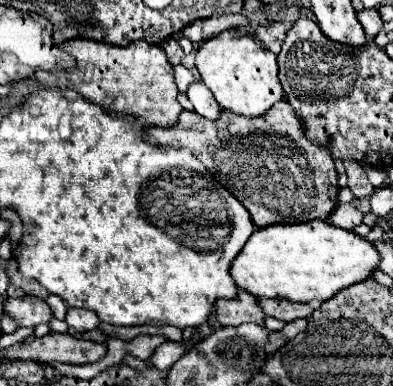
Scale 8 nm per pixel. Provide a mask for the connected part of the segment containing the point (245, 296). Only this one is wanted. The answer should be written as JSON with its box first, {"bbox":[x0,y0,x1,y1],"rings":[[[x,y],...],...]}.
{"bbox":[216,290,266,326],"rings":[[[240,290],[238,298],[234,300],[218,300],[216,316],[222,326],[240,326],[244,322],[254,322],[258,326],[264,326],[266,320],[266,314],[260,308],[258,298],[244,290]]]}

